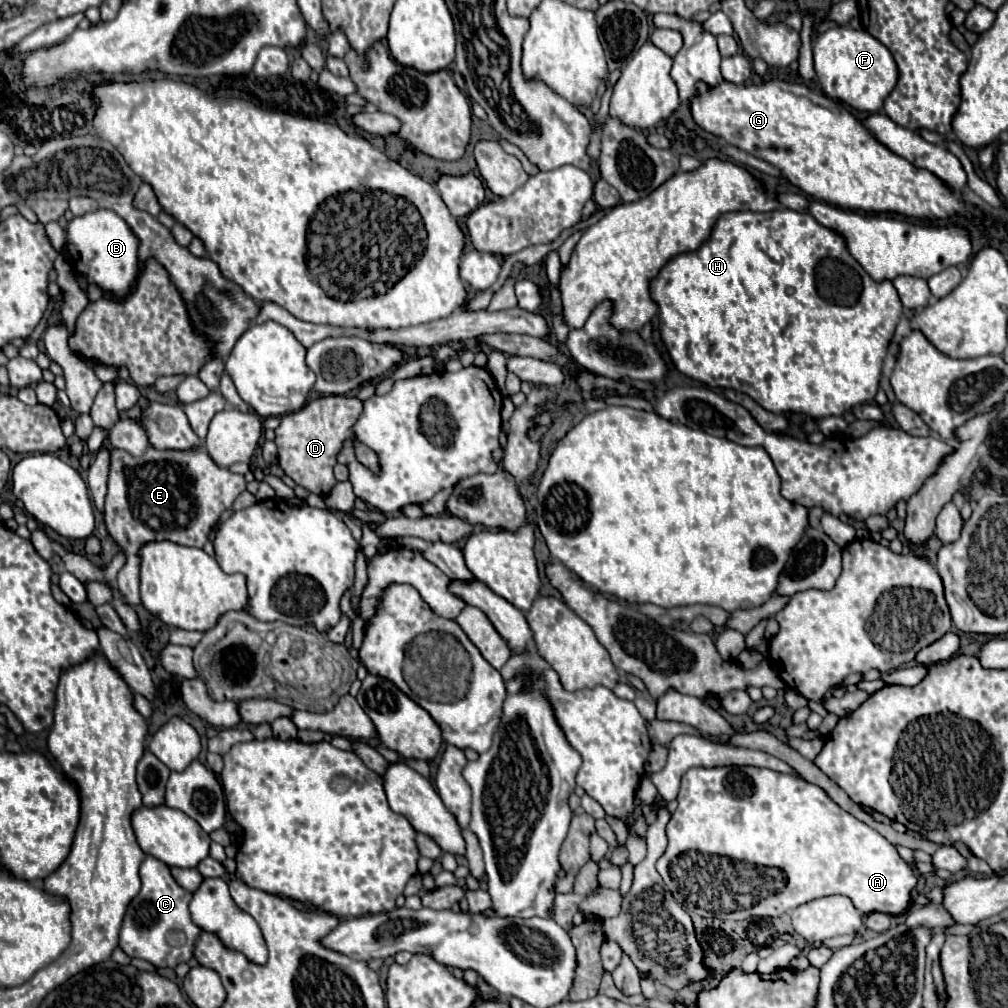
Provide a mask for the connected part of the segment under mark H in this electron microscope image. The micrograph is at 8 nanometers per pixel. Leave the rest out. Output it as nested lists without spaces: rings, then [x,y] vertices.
[[[785,207],[775,209],[773,213],[753,213],[753,211],[737,211],[737,213],[725,213],[719,217],[717,225],[713,227],[711,237],[707,243],[701,245],[699,251],[683,253],[675,259],[671,259],[659,273],[659,277],[651,285],[651,295],[659,303],[659,321],[661,321],[661,337],[667,345],[667,351],[675,363],[675,367],[689,375],[691,379],[697,379],[709,387],[731,387],[735,391],[743,391],[749,397],[757,401],[769,401],[759,403],[763,409],[773,413],[805,413],[809,417],[829,417],[829,415],[843,415],[853,405],[871,403],[875,399],[879,377],[881,377],[881,365],[883,357],[887,355],[887,345],[893,339],[895,327],[901,317],[901,301],[891,281],[873,281],[865,269],[851,257],[845,239],[835,233],[833,229],[823,227],[815,221],[809,213],[791,211]]]

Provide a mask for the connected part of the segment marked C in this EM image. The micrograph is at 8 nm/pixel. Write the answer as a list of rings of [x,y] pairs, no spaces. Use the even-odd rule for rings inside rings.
[[[147,855],[141,863],[139,875],[141,891],[127,907],[123,927],[119,933],[119,947],[129,957],[145,959],[155,967],[177,967],[179,963],[191,959],[191,945],[195,943],[195,937],[199,937],[201,933],[201,929],[191,921],[191,893],[175,883],[169,867],[163,861],[151,855]]]

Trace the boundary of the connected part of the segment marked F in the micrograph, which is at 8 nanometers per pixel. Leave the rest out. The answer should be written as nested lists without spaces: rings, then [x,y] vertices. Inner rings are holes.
[[[831,27],[813,45],[815,71],[823,93],[857,111],[877,113],[897,85],[897,63],[889,49],[863,29]]]

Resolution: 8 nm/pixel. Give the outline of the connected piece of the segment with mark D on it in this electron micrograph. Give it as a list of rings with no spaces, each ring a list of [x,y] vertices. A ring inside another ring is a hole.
[[[327,395],[309,401],[295,413],[281,417],[281,425],[275,429],[275,443],[279,447],[279,465],[297,485],[311,493],[327,497],[337,483],[333,467],[337,455],[343,449],[345,439],[351,439],[353,425],[363,411],[363,401],[355,395]]]

